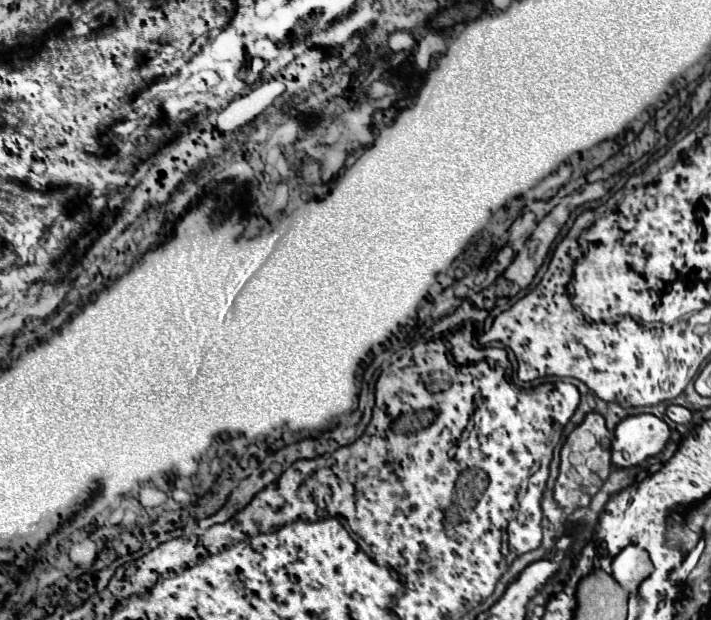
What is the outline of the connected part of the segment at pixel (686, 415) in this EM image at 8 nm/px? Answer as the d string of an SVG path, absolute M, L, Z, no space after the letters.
M670 404L668 410L666 410L666 416L676 422L676 424L690 424L692 420L692 412L684 406L676 406L676 404Z

